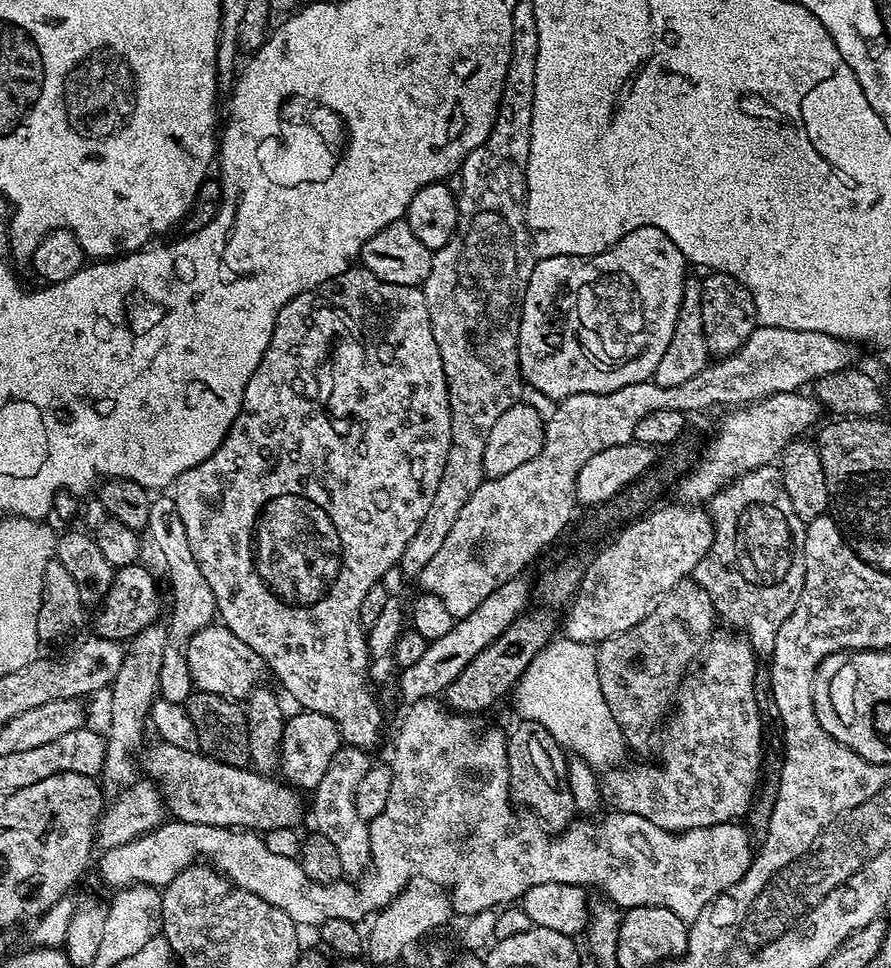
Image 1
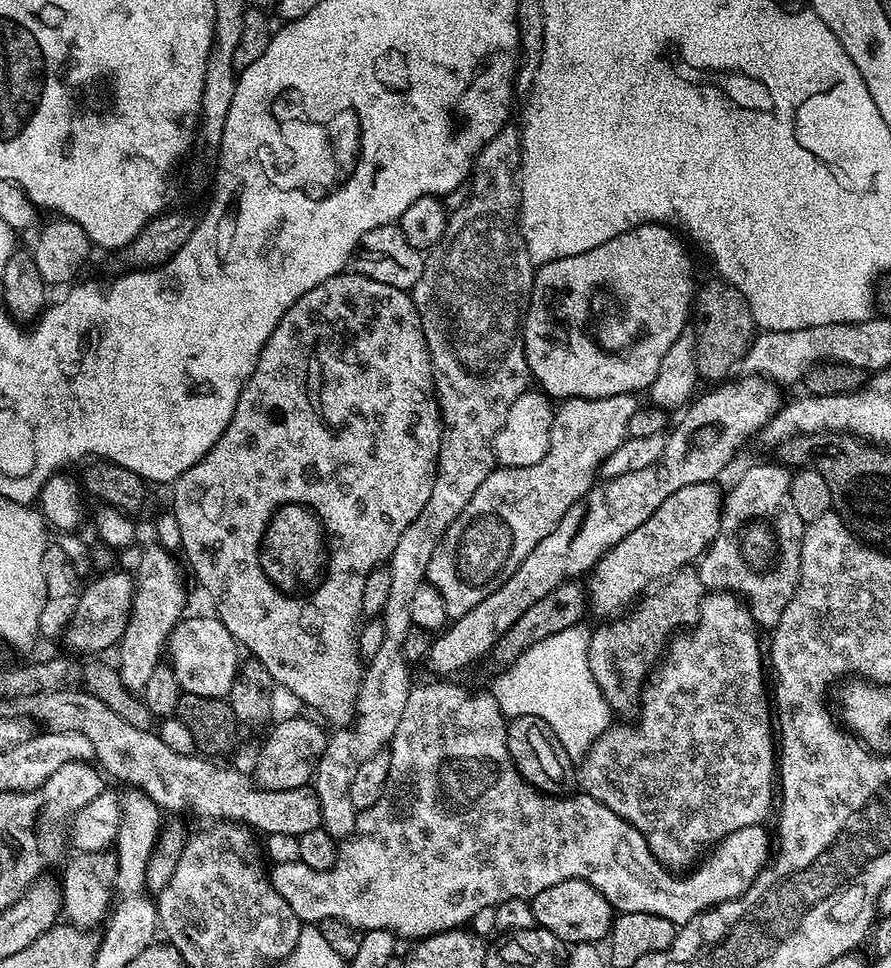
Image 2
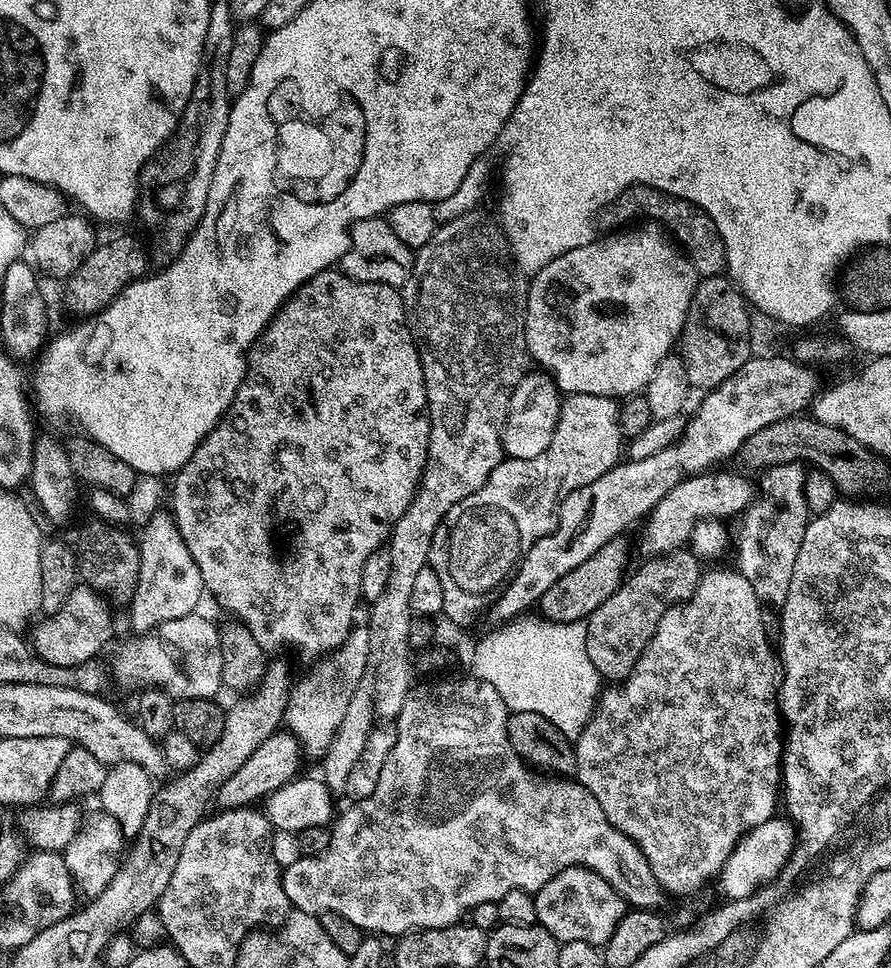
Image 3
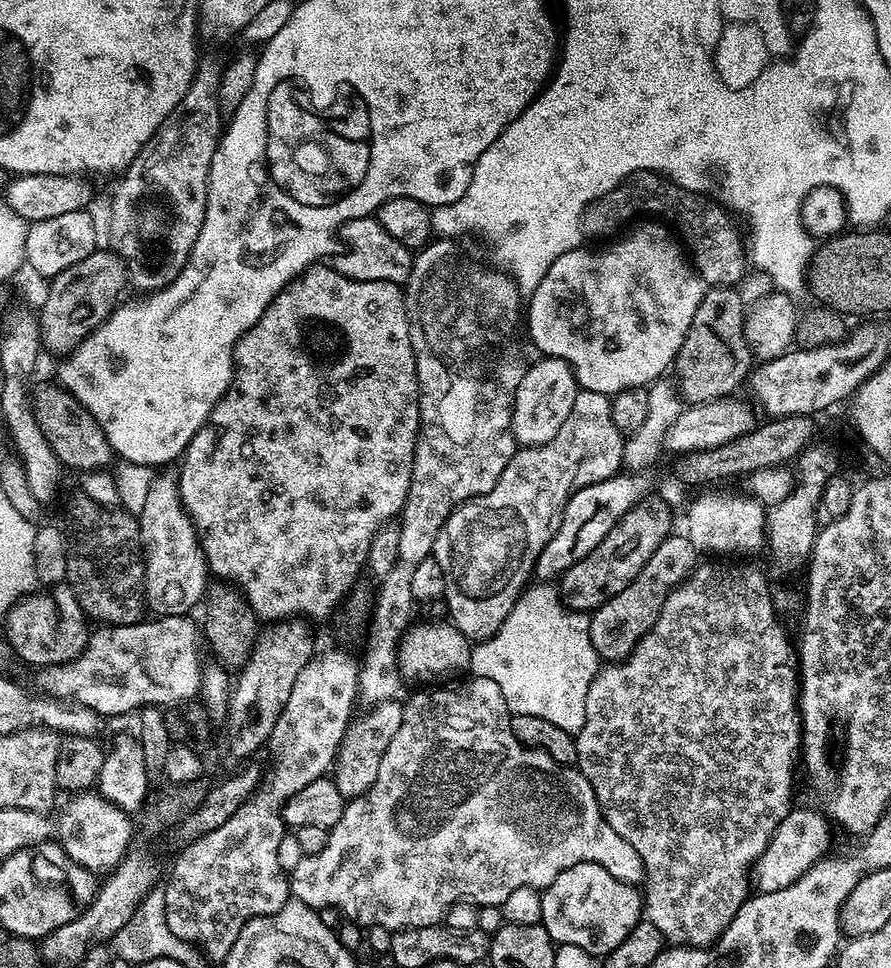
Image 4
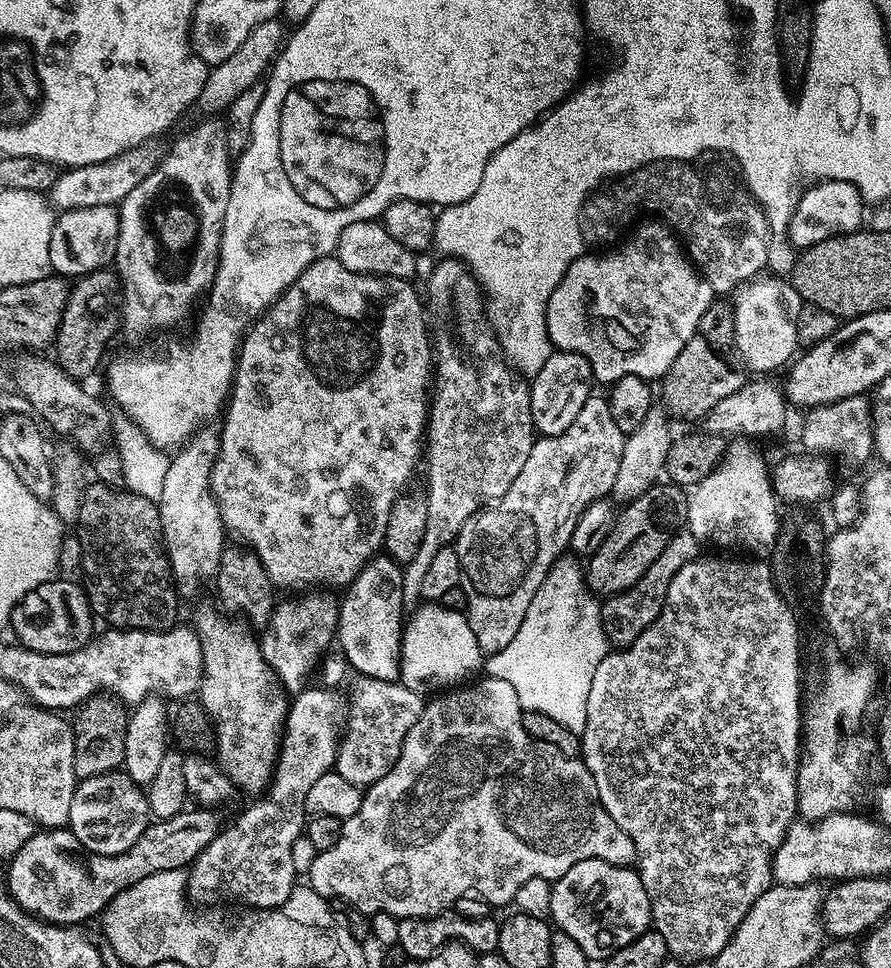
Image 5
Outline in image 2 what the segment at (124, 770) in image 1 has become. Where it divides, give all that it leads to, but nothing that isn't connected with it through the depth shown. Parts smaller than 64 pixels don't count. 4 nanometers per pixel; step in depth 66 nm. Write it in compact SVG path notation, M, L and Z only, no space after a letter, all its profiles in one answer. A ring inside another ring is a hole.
M155 542L151 543L141 554L138 570L135 569L134 572L136 590L132 596L132 614L128 619L126 634L122 634L118 645L118 669L122 682L135 694L143 693L150 674L162 663L168 637L185 615L184 584L180 568L173 556L175 555L169 549Z

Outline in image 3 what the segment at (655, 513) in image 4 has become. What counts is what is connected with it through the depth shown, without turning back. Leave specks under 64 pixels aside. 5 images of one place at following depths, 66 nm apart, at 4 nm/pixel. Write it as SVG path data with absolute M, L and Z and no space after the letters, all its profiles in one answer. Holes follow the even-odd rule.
M616 537L602 546L597 554L582 564L576 566L570 573L564 574L558 582L546 590L540 599L539 613L548 620L560 621L563 624L570 621L582 622L592 615L598 606L602 606L623 584L627 570L628 544L625 537ZM626 570L626 571L625 571Z

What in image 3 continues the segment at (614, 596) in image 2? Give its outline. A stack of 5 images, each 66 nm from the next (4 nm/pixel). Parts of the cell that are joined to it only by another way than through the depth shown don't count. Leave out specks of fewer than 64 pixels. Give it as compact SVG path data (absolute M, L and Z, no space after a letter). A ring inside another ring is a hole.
M709 470L696 476L685 477L684 480L674 486L666 494L662 501L658 502L658 506L650 512L645 519L642 532L642 550L646 556L665 556L675 551L683 549L690 541L693 528L701 520L708 519L727 519L726 516L738 516L745 508L751 504L758 495L758 488L754 480L750 480L746 476L740 476L736 472L720 472L724 470Z

